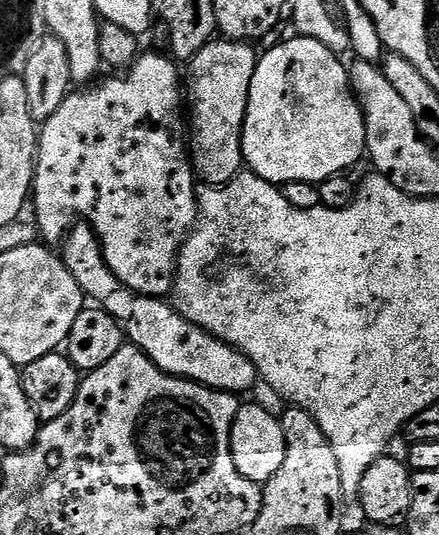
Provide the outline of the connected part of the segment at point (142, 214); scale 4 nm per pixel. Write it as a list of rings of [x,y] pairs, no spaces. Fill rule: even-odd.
[[[141,53],[121,78],[108,78],[105,82],[93,81],[83,88],[73,89],[58,104],[58,112],[50,116],[50,120],[42,123],[38,130],[38,155],[36,158],[36,175],[32,178],[32,198],[36,205],[36,227],[41,239],[48,244],[61,243],[67,232],[72,229],[76,221],[88,222],[96,229],[96,235],[100,237],[100,246],[103,248],[104,259],[108,266],[118,276],[122,284],[126,284],[136,294],[145,294],[147,298],[164,298],[171,295],[172,284],[176,277],[176,256],[180,252],[180,245],[196,225],[196,219],[200,213],[196,203],[198,193],[198,179],[195,170],[192,169],[190,157],[190,134],[186,129],[186,114],[180,111],[180,86],[182,90],[182,74],[176,71],[177,63],[171,57],[163,58],[160,54]]]

